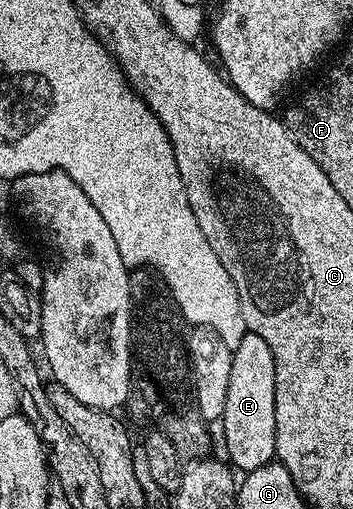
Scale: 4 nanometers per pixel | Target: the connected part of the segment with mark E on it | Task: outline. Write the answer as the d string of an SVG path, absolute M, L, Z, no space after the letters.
M247 331L237 344L237 349L231 352L231 360L233 365L229 368L229 390L225 397L225 413L221 420L223 443L227 446L226 458L230 466L246 473L253 469L261 469L261 465L275 459L277 405L273 352L262 337Z

